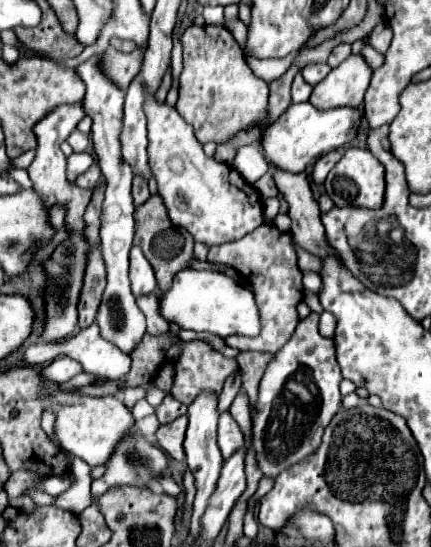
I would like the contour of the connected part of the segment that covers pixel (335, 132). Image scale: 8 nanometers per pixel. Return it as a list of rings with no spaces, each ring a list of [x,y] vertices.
[[[309,102],[289,106],[275,122],[271,122],[261,136],[261,150],[265,160],[287,172],[305,172],[313,168],[313,164],[331,150],[341,148],[351,142],[357,134],[357,126],[361,120],[361,112],[355,108],[339,108],[339,110],[315,110]]]

